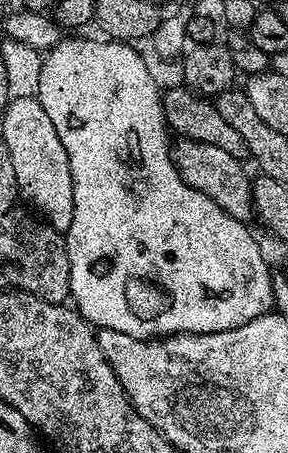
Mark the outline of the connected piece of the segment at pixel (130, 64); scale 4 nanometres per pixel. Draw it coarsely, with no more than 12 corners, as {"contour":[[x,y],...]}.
{"contour":[[71,35],[37,98],[69,159],[70,300],[216,333],[253,234],[189,187],[134,44]]}

